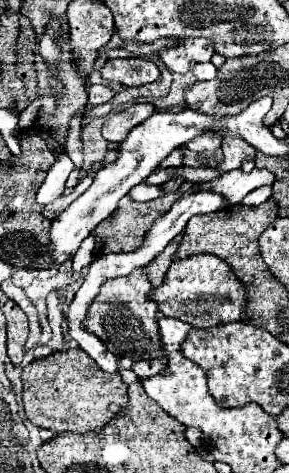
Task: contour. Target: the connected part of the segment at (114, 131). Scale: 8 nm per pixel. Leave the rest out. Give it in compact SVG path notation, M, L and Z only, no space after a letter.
M138 103L130 105L128 109L122 109L118 113L110 113L102 125L102 137L106 141L124 141L128 131L136 125L140 125L144 119L148 119L154 113L154 105L150 103Z

